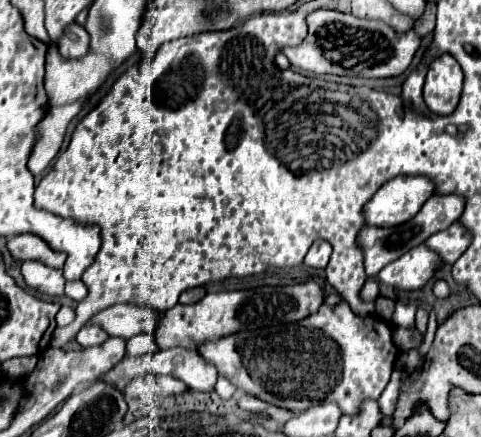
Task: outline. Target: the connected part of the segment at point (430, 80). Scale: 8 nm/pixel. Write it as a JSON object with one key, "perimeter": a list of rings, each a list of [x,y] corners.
{"perimeter":[[[438,57],[426,75],[424,85],[424,101],[428,109],[436,115],[450,115],[460,99],[462,93],[462,69],[450,57]]]}

